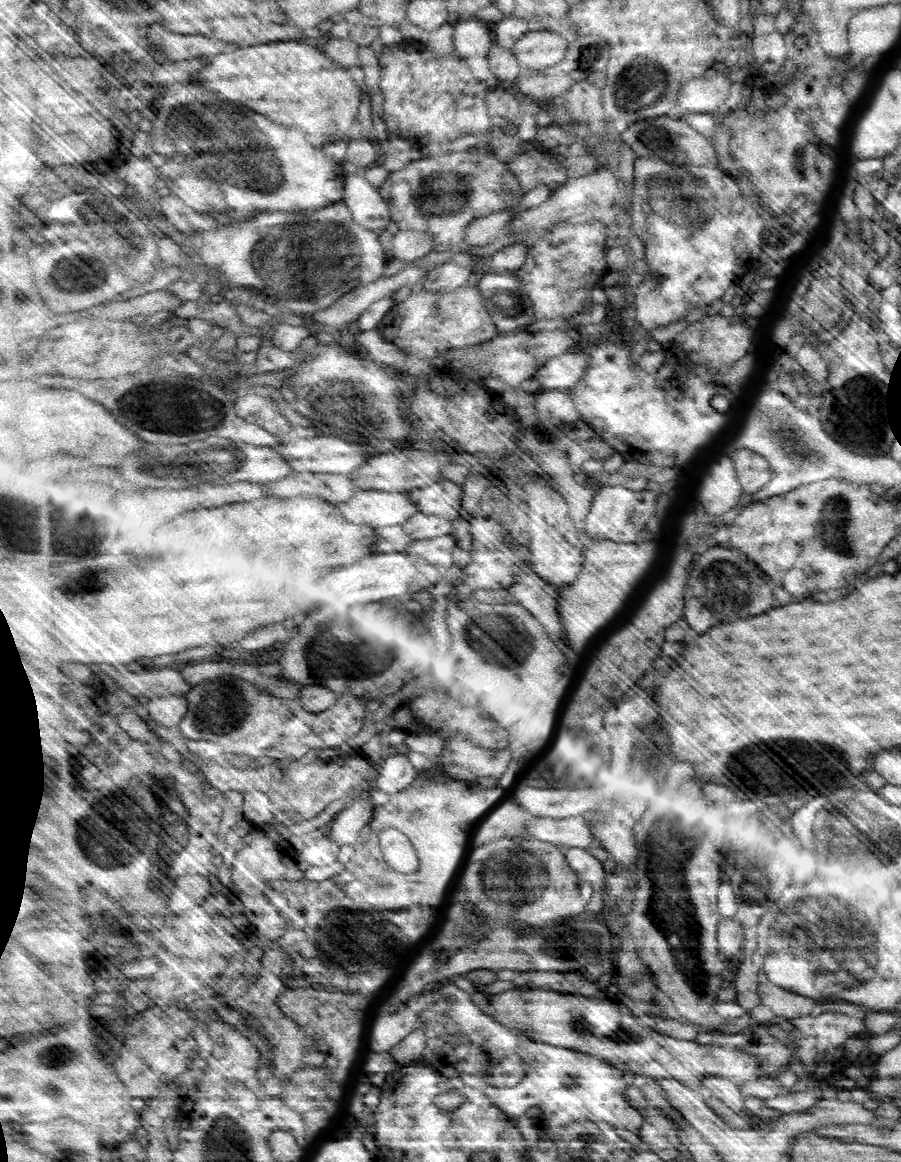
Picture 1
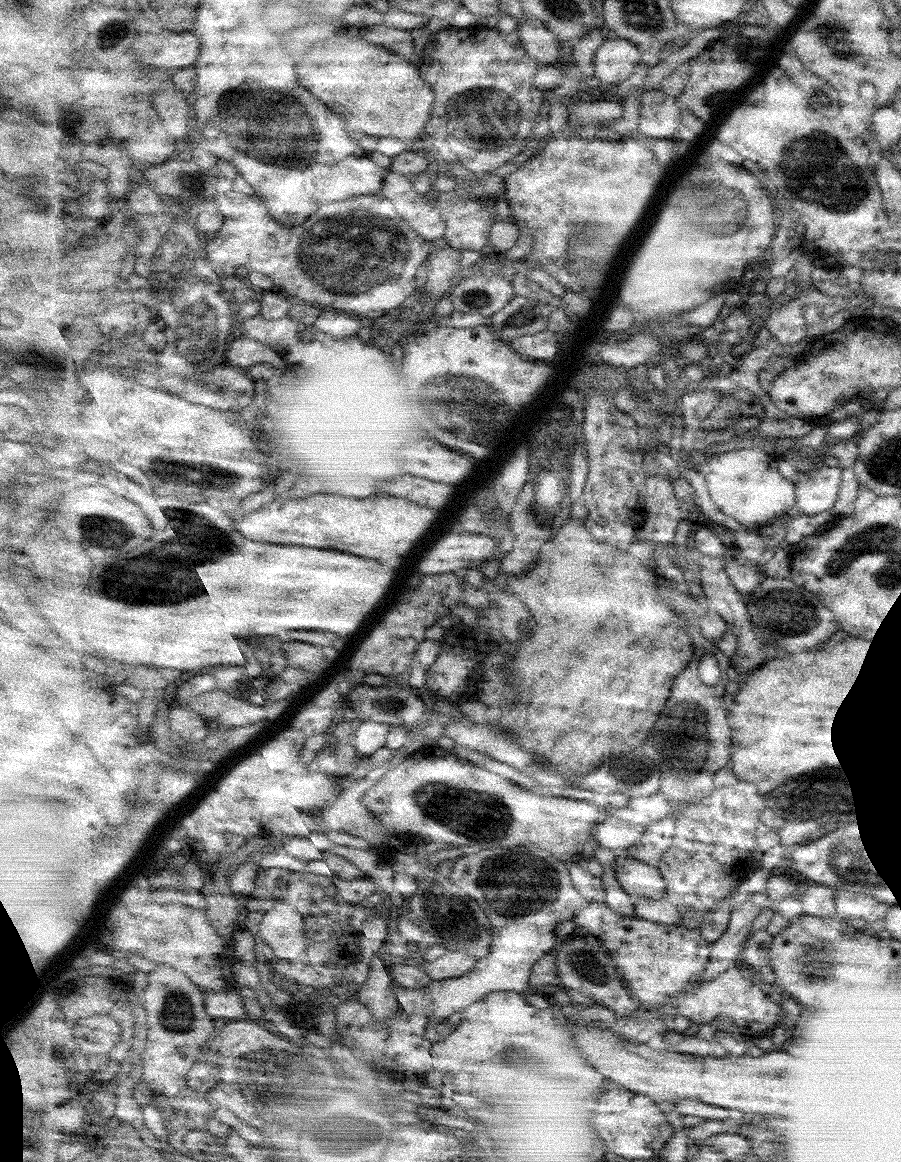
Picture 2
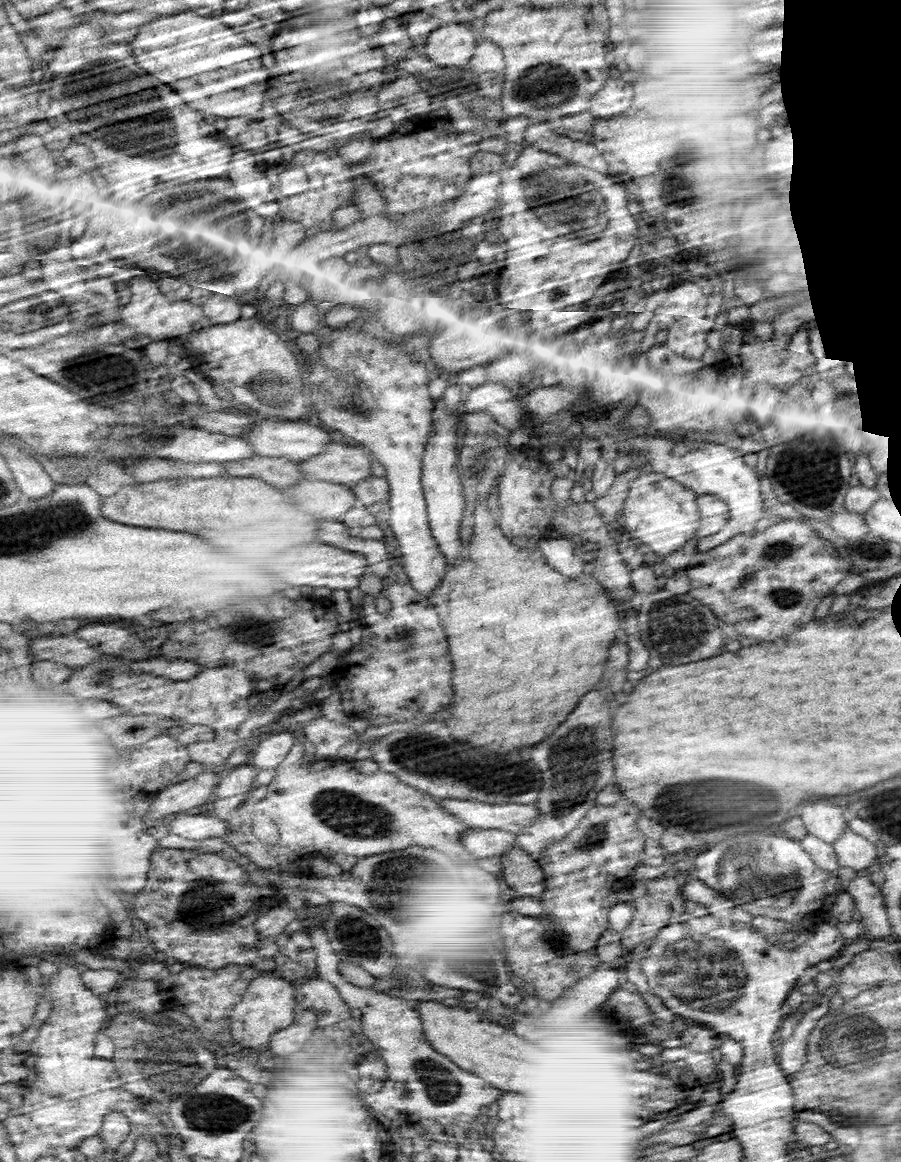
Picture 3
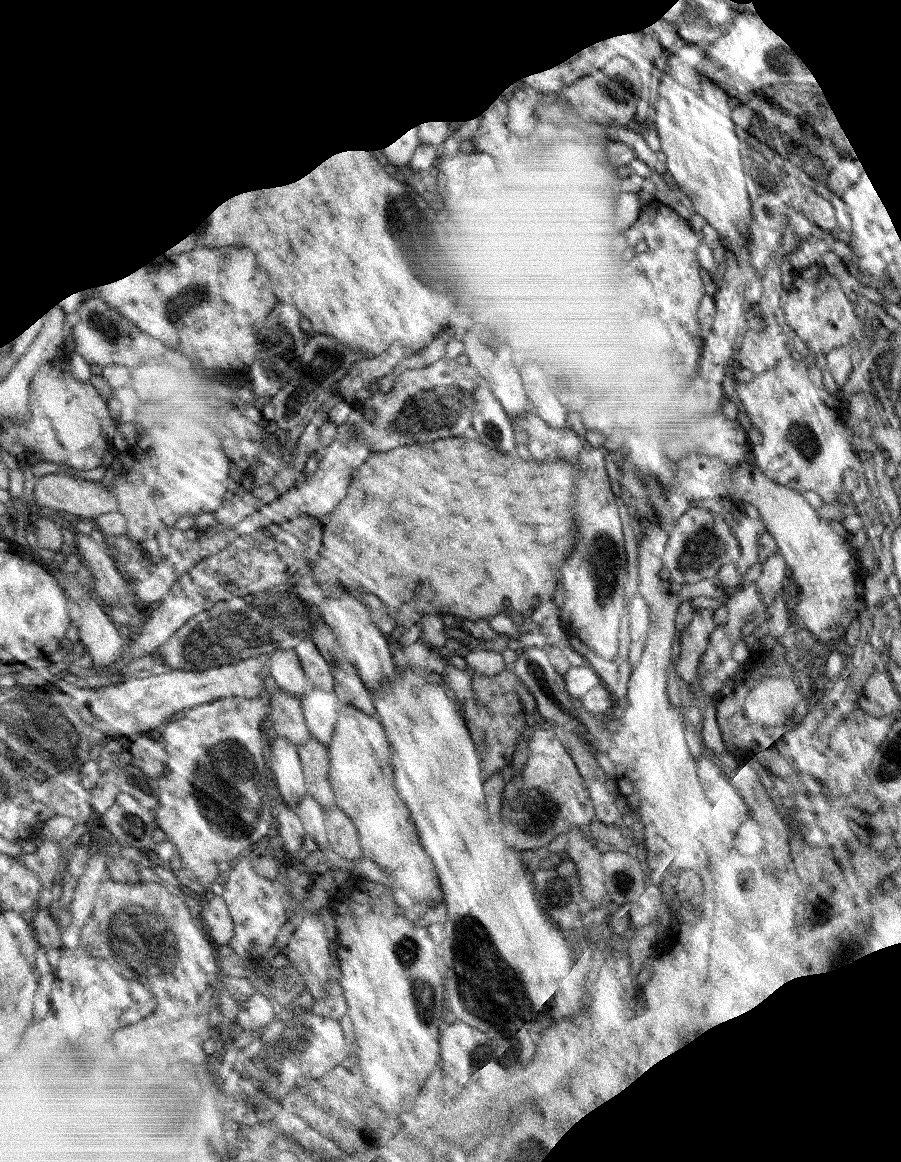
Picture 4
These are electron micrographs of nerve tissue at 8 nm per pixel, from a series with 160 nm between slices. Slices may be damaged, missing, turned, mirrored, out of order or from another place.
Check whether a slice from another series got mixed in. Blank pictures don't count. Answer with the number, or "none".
none

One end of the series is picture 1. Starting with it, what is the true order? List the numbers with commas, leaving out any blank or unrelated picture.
1, 3, 2, 4

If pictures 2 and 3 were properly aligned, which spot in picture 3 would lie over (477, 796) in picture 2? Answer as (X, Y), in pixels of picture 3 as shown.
(379, 805)

